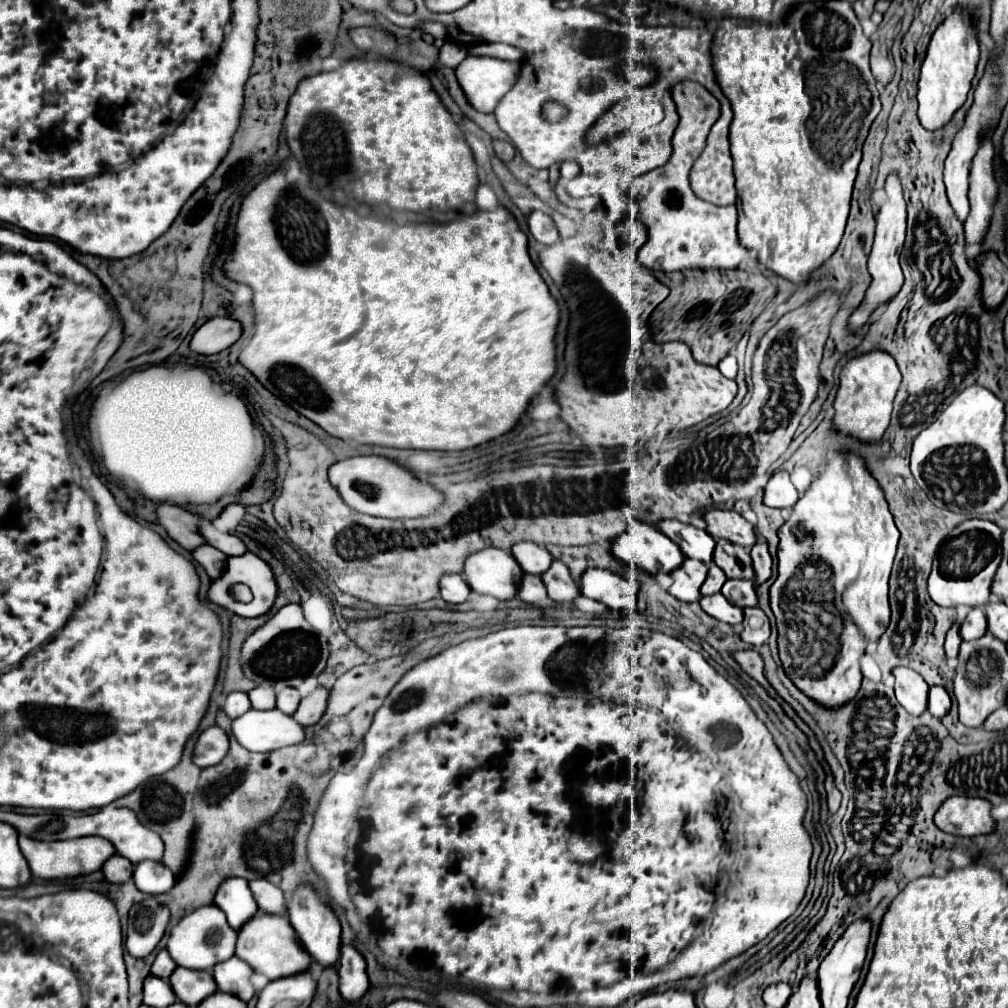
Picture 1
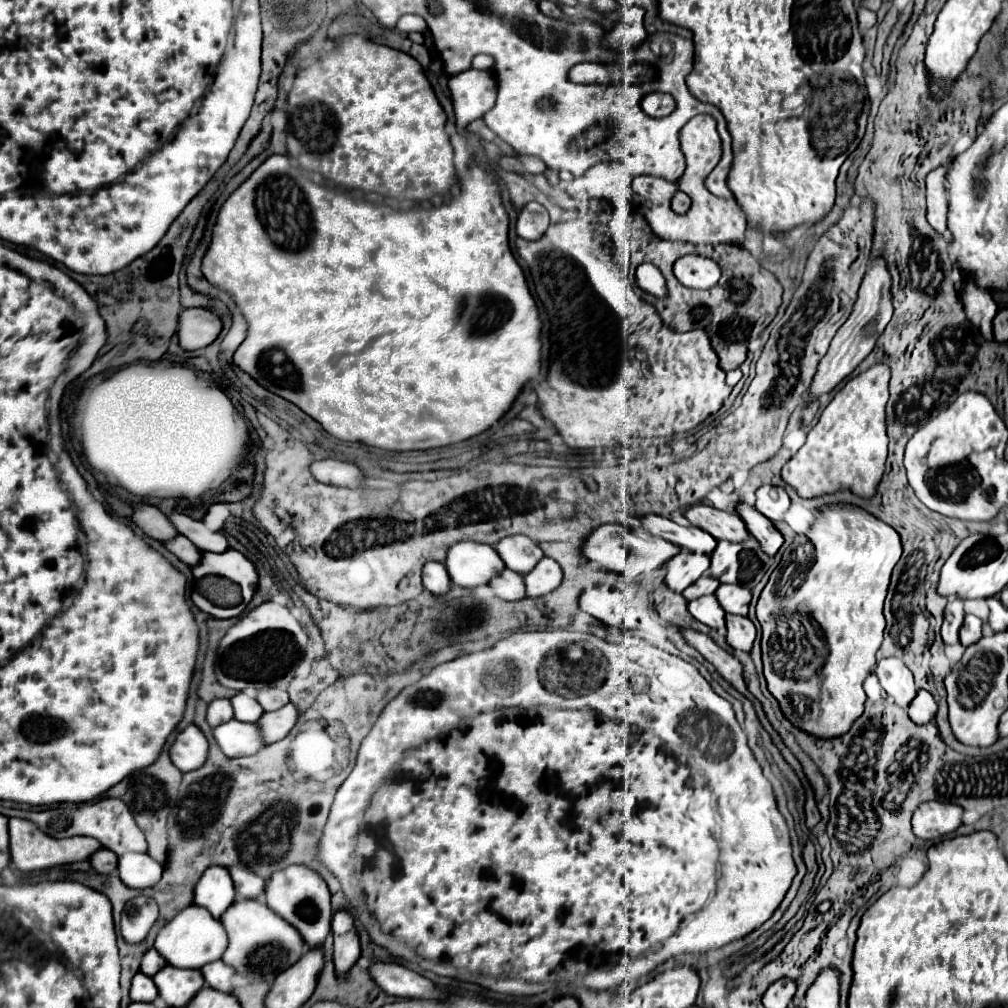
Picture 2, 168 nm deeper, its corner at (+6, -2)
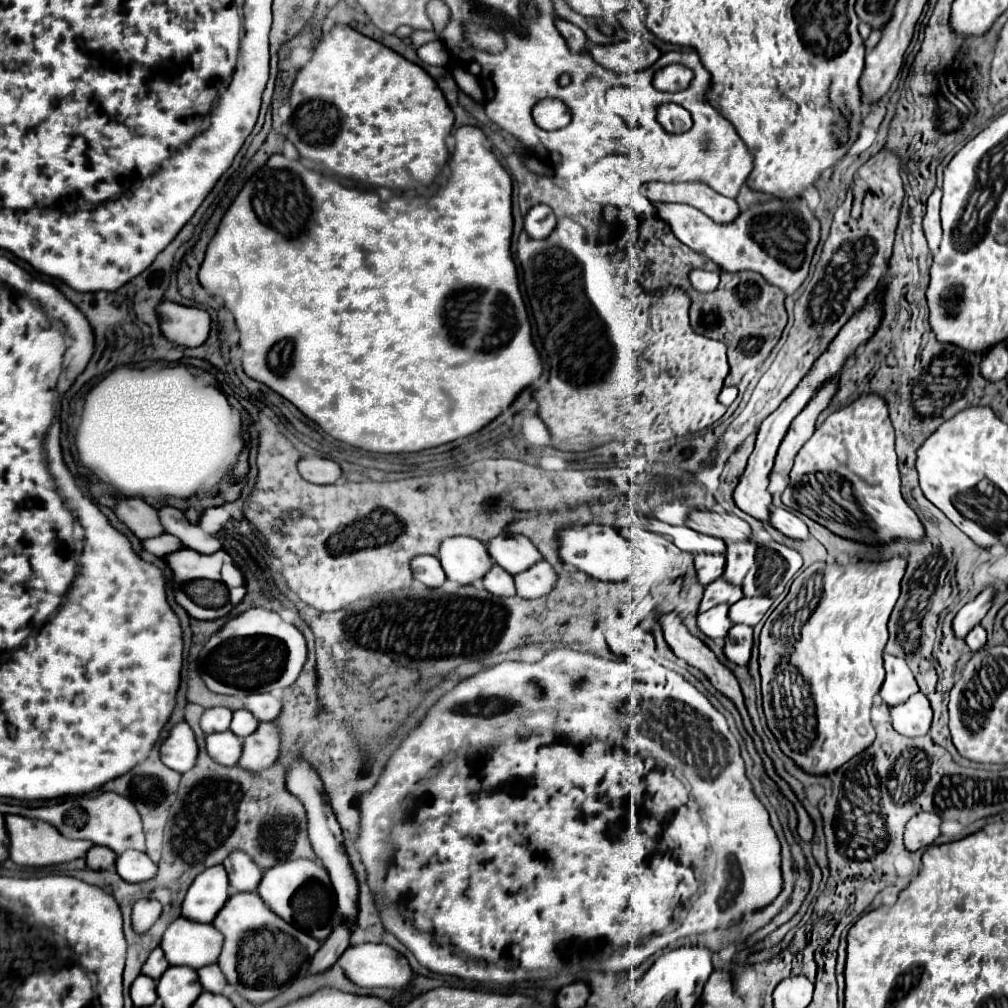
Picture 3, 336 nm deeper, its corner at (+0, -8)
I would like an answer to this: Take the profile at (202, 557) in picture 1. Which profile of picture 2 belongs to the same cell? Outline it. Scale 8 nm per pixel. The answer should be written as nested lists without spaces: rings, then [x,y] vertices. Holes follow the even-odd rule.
[[[177,535],[177,537],[169,539],[169,541],[165,541],[163,545],[165,545],[167,551],[171,551],[177,559],[181,559],[183,563],[187,563],[187,565],[191,565],[191,567],[197,565],[199,559],[201,559],[201,551],[199,551],[187,537],[183,537],[183,535]]]

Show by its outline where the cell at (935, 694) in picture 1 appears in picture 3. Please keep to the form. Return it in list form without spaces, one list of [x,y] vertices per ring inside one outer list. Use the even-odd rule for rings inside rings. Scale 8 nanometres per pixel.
[[[915,693],[907,703],[893,707],[891,717],[897,733],[905,737],[921,737],[927,735],[931,729],[933,709],[923,693]]]

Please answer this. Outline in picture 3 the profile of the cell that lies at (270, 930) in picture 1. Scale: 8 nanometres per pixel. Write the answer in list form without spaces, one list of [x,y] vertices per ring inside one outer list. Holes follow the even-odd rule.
[[[235,893],[219,911],[213,925],[225,935],[219,967],[227,981],[251,1003],[263,1003],[285,991],[285,987],[301,973],[301,967],[309,963],[319,943],[297,931],[293,925],[277,917],[259,897],[259,893]],[[257,989],[259,993],[245,993]]]

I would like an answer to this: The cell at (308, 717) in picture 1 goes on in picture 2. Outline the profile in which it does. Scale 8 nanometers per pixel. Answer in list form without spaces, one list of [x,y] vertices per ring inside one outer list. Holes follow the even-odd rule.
[[[287,703],[285,707],[271,711],[271,713],[263,713],[261,719],[257,721],[257,727],[261,731],[263,737],[263,745],[271,745],[275,741],[281,741],[297,723],[299,711],[295,705]]]

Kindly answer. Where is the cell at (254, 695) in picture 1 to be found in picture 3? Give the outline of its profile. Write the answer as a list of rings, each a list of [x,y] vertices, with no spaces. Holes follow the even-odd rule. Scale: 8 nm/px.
[[[239,709],[233,713],[233,721],[231,721],[231,731],[239,737],[245,737],[249,733],[253,733],[259,727],[257,719],[253,719],[253,715],[249,715],[249,711]]]

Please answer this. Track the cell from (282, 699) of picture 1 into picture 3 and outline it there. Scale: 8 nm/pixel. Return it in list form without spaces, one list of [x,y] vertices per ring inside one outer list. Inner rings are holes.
[[[261,693],[261,695],[249,695],[245,709],[249,709],[259,721],[273,721],[281,713],[283,703],[271,693]]]

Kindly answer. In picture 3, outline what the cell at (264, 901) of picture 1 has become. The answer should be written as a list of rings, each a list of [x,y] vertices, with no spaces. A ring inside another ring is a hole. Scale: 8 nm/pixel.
[[[233,851],[223,861],[223,867],[227,869],[233,893],[249,893],[259,887],[263,871],[243,851]]]

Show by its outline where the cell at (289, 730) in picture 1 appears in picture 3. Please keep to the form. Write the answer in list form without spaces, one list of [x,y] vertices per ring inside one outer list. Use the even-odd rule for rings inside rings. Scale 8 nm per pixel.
[[[233,731],[207,735],[205,741],[207,741],[207,753],[211,755],[213,761],[233,767],[233,765],[237,765],[237,759],[241,759],[243,739],[233,735]]]

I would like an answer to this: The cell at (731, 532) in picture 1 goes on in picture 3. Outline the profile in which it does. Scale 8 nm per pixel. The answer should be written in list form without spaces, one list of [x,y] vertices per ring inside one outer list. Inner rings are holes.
[[[691,511],[685,525],[697,533],[719,537],[727,541],[749,541],[751,527],[747,521],[733,513],[713,513],[713,511]]]

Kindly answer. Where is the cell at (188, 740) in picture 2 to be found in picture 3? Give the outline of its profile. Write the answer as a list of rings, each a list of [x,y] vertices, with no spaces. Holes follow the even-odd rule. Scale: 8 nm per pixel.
[[[179,723],[171,729],[167,741],[161,745],[161,761],[177,773],[191,771],[197,761],[195,733],[187,723]]]

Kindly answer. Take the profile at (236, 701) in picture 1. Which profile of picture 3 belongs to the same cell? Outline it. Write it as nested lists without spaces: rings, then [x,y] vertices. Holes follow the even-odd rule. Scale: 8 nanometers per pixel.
[[[225,707],[205,709],[205,713],[201,717],[201,729],[207,735],[209,733],[217,733],[217,731],[227,731],[229,723],[231,723],[231,715],[233,715],[233,711],[225,709]]]

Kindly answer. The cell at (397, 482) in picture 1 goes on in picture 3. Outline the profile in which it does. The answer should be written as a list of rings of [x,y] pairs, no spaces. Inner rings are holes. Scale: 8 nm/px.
[[[303,457],[299,461],[299,473],[305,481],[317,483],[317,485],[333,485],[339,479],[343,479],[341,467],[335,461],[323,459],[323,457],[313,457],[313,459]]]

